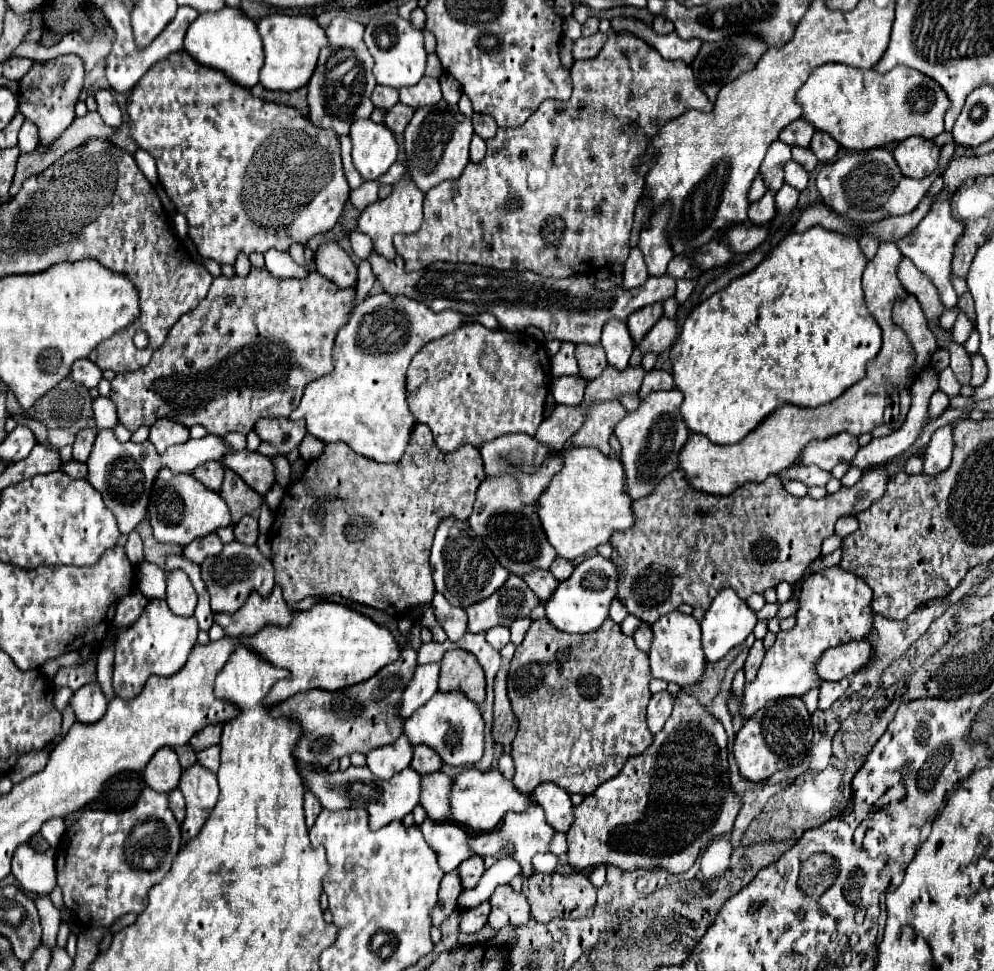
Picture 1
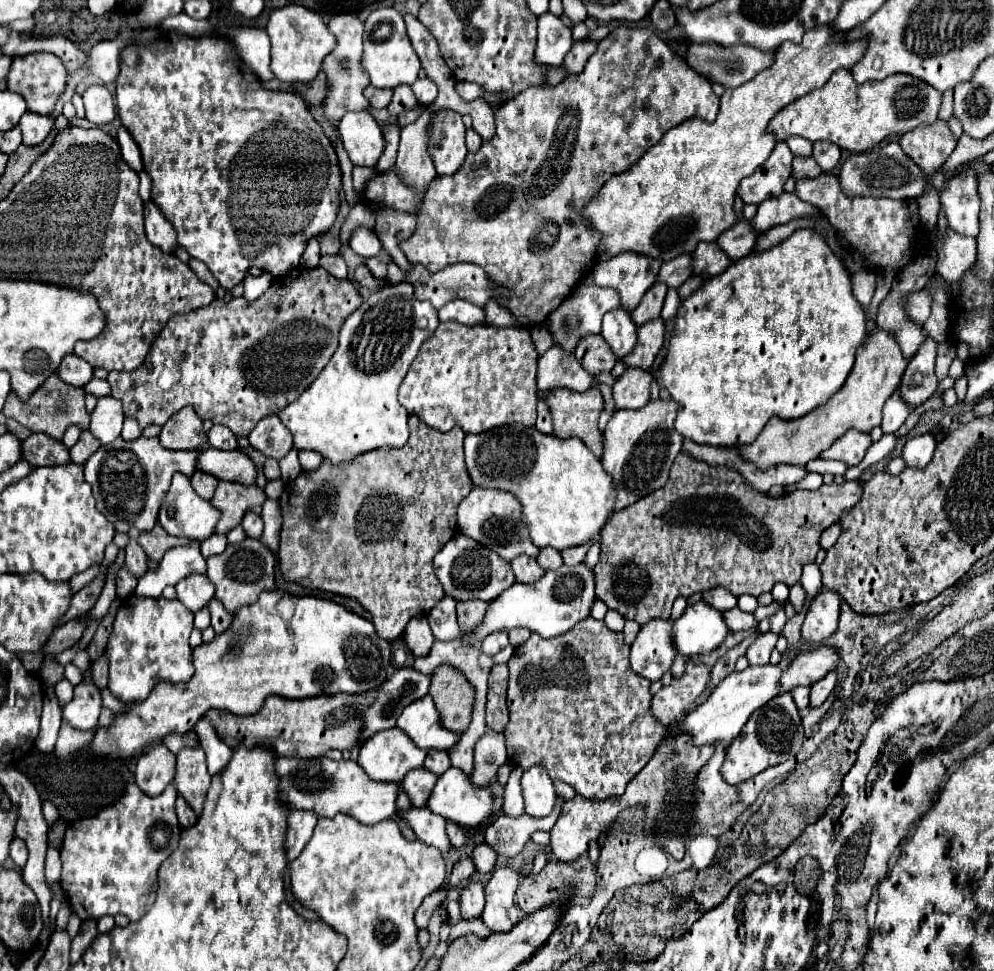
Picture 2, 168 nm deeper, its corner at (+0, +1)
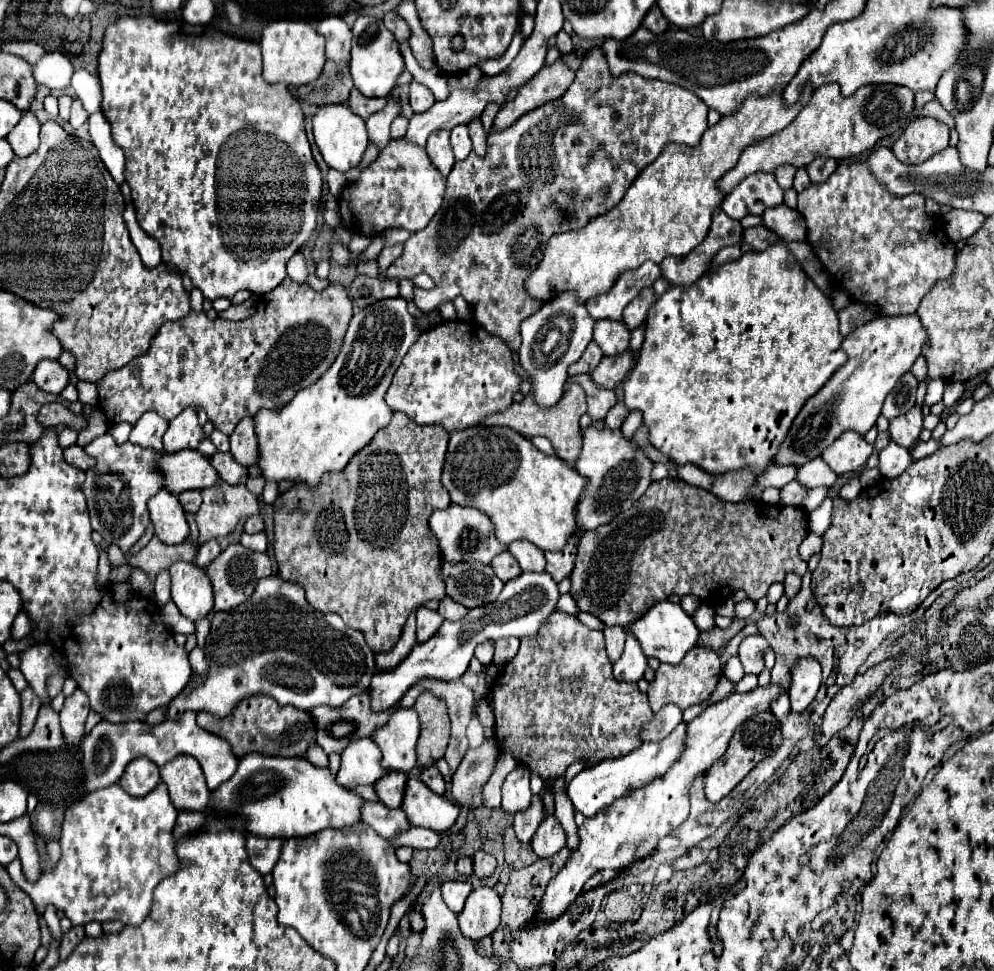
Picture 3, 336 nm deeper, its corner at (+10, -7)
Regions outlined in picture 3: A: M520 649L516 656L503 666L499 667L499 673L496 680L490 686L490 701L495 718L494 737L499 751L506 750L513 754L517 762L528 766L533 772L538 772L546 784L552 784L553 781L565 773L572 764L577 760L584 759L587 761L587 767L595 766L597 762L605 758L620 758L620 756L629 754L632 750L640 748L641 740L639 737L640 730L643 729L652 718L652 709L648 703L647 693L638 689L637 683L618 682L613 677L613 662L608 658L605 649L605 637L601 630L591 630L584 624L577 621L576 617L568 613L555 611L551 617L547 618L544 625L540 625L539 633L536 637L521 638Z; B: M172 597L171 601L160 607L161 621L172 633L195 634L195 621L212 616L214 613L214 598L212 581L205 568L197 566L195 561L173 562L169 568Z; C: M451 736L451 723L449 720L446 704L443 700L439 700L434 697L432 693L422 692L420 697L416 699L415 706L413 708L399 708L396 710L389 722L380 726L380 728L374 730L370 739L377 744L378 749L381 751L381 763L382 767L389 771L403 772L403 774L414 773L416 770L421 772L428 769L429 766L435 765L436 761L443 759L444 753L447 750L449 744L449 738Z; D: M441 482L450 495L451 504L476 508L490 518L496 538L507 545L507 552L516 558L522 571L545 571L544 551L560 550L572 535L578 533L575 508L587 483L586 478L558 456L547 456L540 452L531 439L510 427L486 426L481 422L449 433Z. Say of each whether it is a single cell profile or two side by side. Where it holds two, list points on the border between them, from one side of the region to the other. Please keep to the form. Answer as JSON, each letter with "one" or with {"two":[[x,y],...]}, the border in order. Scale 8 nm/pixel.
{"A":"one","B":{"two":[[170,601],[185,617],[194,622]]},"C":{"two":[[412,708],[417,713],[418,720],[418,736],[415,744],[417,769]]},"D":{"two":[[507,545],[514,540],[527,540],[543,551]]}}

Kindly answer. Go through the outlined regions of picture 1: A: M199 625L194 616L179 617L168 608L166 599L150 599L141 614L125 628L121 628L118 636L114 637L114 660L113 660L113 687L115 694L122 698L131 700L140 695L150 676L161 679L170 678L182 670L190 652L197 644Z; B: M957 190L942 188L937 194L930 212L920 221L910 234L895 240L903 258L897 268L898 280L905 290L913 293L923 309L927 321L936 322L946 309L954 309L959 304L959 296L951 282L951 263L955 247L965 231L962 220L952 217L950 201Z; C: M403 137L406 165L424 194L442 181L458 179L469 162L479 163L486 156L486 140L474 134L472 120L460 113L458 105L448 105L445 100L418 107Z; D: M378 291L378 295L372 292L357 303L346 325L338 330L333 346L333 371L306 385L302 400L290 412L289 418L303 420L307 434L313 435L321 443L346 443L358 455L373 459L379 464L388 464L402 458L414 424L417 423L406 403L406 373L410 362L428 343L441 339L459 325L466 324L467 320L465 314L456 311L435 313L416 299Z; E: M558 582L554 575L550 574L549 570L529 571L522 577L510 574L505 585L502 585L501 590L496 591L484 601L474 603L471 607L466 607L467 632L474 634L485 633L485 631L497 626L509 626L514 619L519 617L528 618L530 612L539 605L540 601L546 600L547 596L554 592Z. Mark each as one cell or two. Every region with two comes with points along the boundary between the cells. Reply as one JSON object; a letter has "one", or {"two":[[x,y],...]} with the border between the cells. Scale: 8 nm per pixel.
{"A":"one","B":{"two":[[903,258],[906,257],[930,279],[937,290],[938,298],[944,308]]},"C":{"two":[[473,133],[468,145],[468,158],[470,161]]},"D":"one","E":{"two":[[522,577],[525,584],[540,600]]}}

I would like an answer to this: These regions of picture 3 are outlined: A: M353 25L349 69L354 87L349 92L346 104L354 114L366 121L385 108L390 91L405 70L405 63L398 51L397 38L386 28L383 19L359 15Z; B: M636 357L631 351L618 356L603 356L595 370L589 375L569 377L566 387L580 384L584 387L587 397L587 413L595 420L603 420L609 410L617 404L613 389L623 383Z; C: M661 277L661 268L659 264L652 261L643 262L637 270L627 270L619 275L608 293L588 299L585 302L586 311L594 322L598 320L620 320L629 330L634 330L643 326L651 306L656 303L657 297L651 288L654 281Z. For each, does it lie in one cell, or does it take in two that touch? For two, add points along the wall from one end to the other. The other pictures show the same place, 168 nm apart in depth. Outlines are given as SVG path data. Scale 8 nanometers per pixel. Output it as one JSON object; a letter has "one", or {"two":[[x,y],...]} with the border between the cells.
{"A":{"two":[[354,87],[367,96],[386,97]]},"B":{"two":[[589,375],[598,386],[612,390]]},"C":{"two":[[650,287],[644,287],[623,308],[621,320]]}}

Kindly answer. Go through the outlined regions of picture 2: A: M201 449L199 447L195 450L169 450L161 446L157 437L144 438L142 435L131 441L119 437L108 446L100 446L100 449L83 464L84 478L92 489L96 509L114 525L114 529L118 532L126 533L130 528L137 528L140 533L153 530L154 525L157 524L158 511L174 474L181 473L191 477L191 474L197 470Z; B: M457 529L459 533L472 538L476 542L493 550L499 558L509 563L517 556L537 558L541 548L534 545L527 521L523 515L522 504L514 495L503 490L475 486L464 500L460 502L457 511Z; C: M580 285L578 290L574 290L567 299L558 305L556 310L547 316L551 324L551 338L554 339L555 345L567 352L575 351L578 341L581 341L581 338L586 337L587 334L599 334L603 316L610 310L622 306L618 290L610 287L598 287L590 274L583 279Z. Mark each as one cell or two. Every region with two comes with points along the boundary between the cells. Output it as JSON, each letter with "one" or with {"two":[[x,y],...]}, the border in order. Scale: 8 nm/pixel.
{"A":"one","B":"one","C":"one"}

